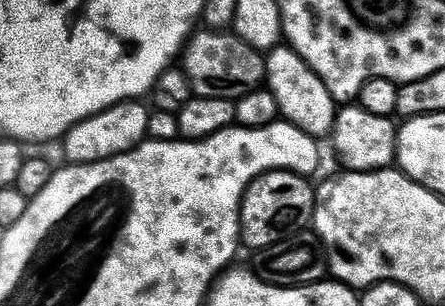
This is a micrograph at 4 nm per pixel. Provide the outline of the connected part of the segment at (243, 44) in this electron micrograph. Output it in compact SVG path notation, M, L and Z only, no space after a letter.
M230 29L195 30L184 44L180 55L180 70L188 77L190 90L199 99L220 97L239 100L250 91L259 90L266 77L263 52L257 51L248 41Z

